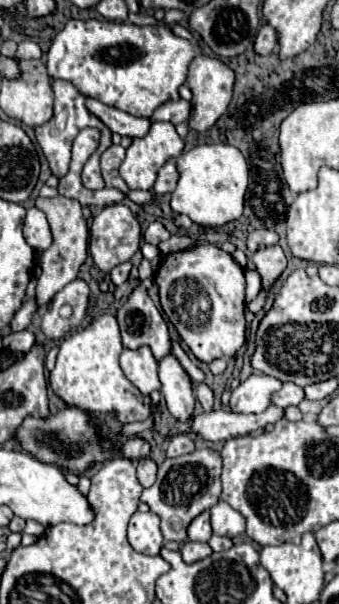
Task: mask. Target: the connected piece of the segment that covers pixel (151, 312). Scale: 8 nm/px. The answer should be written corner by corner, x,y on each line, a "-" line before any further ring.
139,281
129,299
117,309
117,323
121,327
123,347
139,349
147,345
153,351
153,357
161,361
173,353
173,341
167,323
163,321
147,289
149,281

